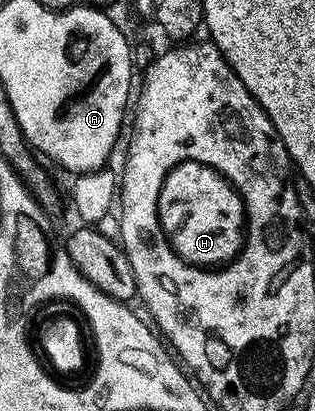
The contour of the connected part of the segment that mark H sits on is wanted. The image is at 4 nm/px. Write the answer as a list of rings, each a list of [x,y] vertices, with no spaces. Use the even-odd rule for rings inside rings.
[[[177,159],[177,163],[165,167],[161,187],[157,187],[157,203],[153,203],[153,223],[161,231],[153,239],[161,239],[181,267],[201,271],[201,275],[225,275],[225,270],[233,271],[245,255],[238,250],[231,258],[229,243],[240,245],[253,235],[253,219],[249,219],[245,191],[217,163],[205,163],[205,159]]]

